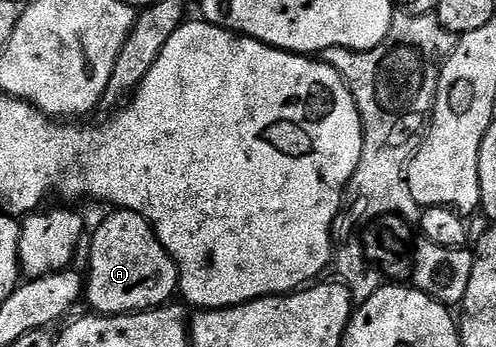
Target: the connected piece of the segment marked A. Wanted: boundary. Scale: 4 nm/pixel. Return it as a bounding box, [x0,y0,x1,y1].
[84,209,178,316]

